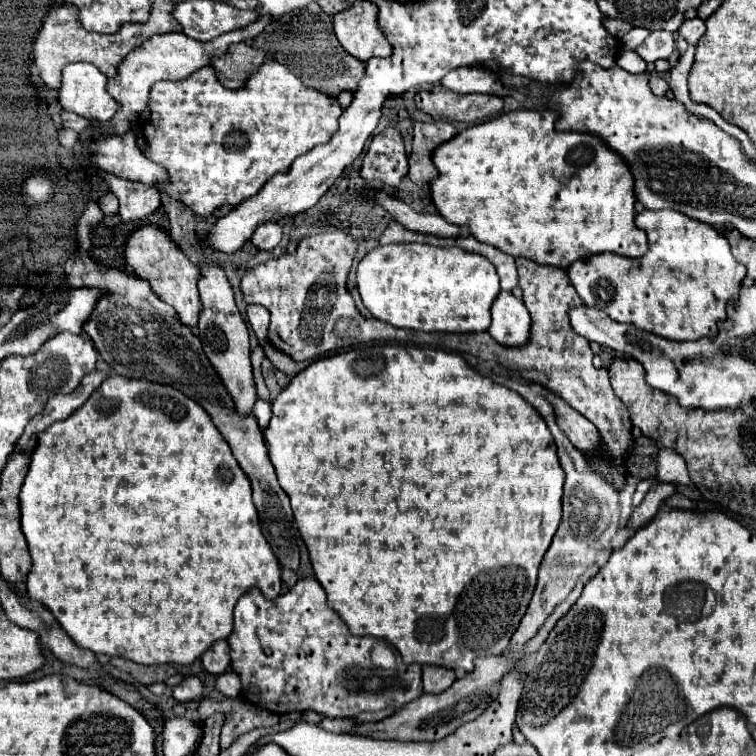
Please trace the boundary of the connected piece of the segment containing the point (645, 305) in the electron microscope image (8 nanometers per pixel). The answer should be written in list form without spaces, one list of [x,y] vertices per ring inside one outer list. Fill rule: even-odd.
[[[644,209],[636,214],[635,225],[648,237],[648,251],[640,259],[600,253],[578,259],[566,269],[582,303],[606,311],[618,323],[636,325],[664,339],[698,341],[702,337],[714,337],[718,333],[718,323],[728,319],[726,309],[732,299],[738,299],[738,289],[746,275],[746,267],[732,257],[728,239],[712,225],[694,221],[674,209]]]

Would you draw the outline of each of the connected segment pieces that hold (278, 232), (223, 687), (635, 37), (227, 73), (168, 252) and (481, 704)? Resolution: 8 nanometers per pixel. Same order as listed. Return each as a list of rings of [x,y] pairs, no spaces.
[[[270,223],[270,225],[260,225],[254,235],[250,237],[252,245],[258,251],[272,251],[282,239],[282,227],[278,223]]]
[[[226,671],[226,673],[218,675],[216,689],[220,693],[224,693],[226,697],[238,697],[240,695],[240,681],[238,681],[238,677],[234,677],[232,671]]]
[[[634,27],[634,29],[630,29],[630,31],[622,37],[622,45],[624,45],[624,49],[636,49],[648,35],[650,35],[648,29]]]
[[[236,43],[228,45],[228,51],[220,57],[214,57],[210,65],[218,75],[218,81],[226,89],[238,89],[242,83],[246,83],[250,73],[264,61],[264,57],[266,53],[262,53],[260,49]]]
[[[154,223],[140,225],[126,239],[124,259],[126,259],[126,265],[138,277],[144,277],[150,281],[152,289],[162,297],[162,301],[166,301],[168,305],[172,305],[176,309],[176,313],[184,325],[196,327],[198,313],[202,307],[200,297],[198,297],[198,287],[196,287],[196,279],[198,279],[200,271],[194,263],[190,263],[190,259],[184,255],[184,251],[178,247],[178,243],[170,237],[168,231],[164,231],[162,227],[158,227]]]
[[[494,655],[494,657],[478,657],[474,661],[474,671],[466,673],[464,677],[456,679],[450,689],[438,695],[422,695],[416,701],[404,705],[400,711],[394,713],[394,717],[386,717],[378,723],[364,723],[358,725],[352,733],[366,735],[374,739],[404,739],[404,741],[434,741],[450,735],[460,725],[474,721],[480,717],[486,707],[498,697],[498,683],[504,679],[504,675],[510,671],[510,659],[508,655]]]

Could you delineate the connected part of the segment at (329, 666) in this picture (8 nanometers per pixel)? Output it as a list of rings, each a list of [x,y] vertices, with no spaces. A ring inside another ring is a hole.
[[[300,577],[298,583],[288,589],[284,595],[278,595],[276,599],[266,599],[258,589],[250,589],[246,595],[240,597],[240,601],[236,603],[236,609],[234,609],[234,629],[228,637],[228,645],[230,645],[230,669],[240,677],[242,681],[242,697],[248,699],[252,705],[258,705],[262,709],[268,709],[276,715],[286,715],[286,713],[292,713],[292,711],[316,711],[318,715],[322,717],[328,717],[328,719],[346,719],[346,717],[356,717],[364,711],[374,711],[376,707],[376,693],[372,693],[372,675],[376,677],[376,673],[370,673],[372,671],[372,661],[370,661],[370,651],[374,647],[378,639],[374,637],[356,637],[348,631],[346,623],[328,607],[326,603],[326,593],[322,589],[322,585],[314,579],[314,577]]]

